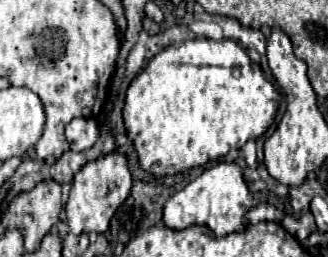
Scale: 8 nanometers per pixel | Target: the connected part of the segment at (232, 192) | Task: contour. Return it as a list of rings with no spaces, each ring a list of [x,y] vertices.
[[[219,162],[213,168],[205,170],[201,176],[197,176],[193,182],[189,182],[183,190],[175,192],[165,202],[163,222],[171,230],[183,230],[187,226],[199,224],[199,226],[207,226],[217,236],[225,236],[243,230],[245,224],[243,214],[255,204],[257,202],[247,188],[247,180],[243,178],[241,168],[233,162]]]

